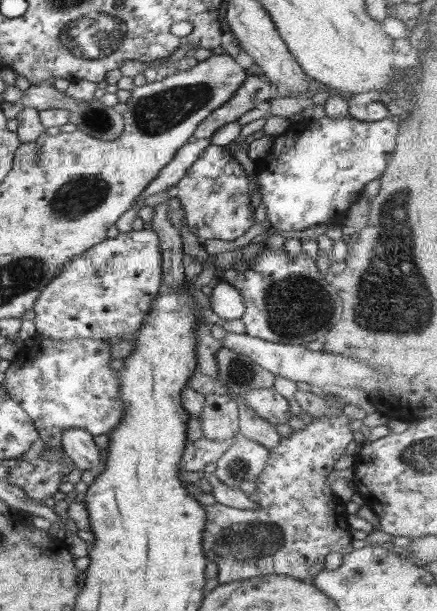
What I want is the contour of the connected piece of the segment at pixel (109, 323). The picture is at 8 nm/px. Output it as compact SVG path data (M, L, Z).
M141 229L131 230L128 232L120 232L115 238L106 238L104 241L93 245L90 249L84 251L79 256L73 257L64 267L61 272L52 278L52 281L48 282L48 285L44 286L44 289L40 292L40 295L35 301L33 310L36 313L33 322L35 323L36 333L39 337L49 337L54 341L70 341L71 339L84 338L84 339L108 339L111 337L129 335L140 329L144 317L148 313L151 306L151 301L158 297L160 293L160 278L162 273L161 263L162 256L160 251L159 237L154 230Z

